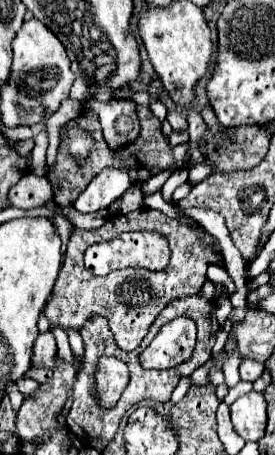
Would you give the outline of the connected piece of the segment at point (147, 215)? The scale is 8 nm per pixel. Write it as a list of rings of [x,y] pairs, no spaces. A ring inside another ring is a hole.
[[[142,208],[142,224],[140,230],[156,230],[162,232],[169,241],[171,258],[168,266],[162,272],[152,270],[140,270],[140,268],[128,268],[128,270],[116,270],[108,276],[94,276],[84,268],[84,250],[90,244],[102,242],[106,238],[116,236],[116,228],[112,218],[100,228],[100,230],[80,230],[76,228],[70,242],[68,252],[64,256],[54,296],[46,304],[44,314],[50,320],[50,324],[58,324],[64,330],[68,328],[80,328],[88,318],[92,316],[104,316],[110,320],[110,330],[114,334],[114,340],[120,348],[126,352],[138,348],[142,338],[146,336],[150,324],[156,320],[156,316],[176,298],[186,294],[198,294],[202,284],[206,282],[206,268],[208,264],[218,264],[220,260],[220,244],[206,244],[202,236],[206,230],[202,226],[188,226],[180,220],[166,218],[158,210],[146,210]]]

